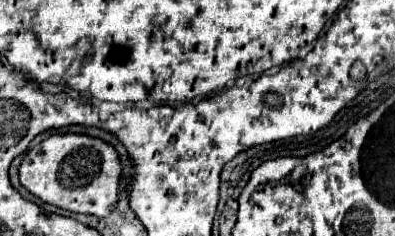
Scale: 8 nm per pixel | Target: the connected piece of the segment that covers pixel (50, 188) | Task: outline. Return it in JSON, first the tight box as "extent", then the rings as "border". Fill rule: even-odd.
{"extent":[19,133,121,217],"border":[[[57,133],[25,155],[19,167],[19,179],[25,189],[45,203],[71,213],[107,217],[115,209],[121,189],[121,157],[117,149],[103,139],[79,133]]]}

